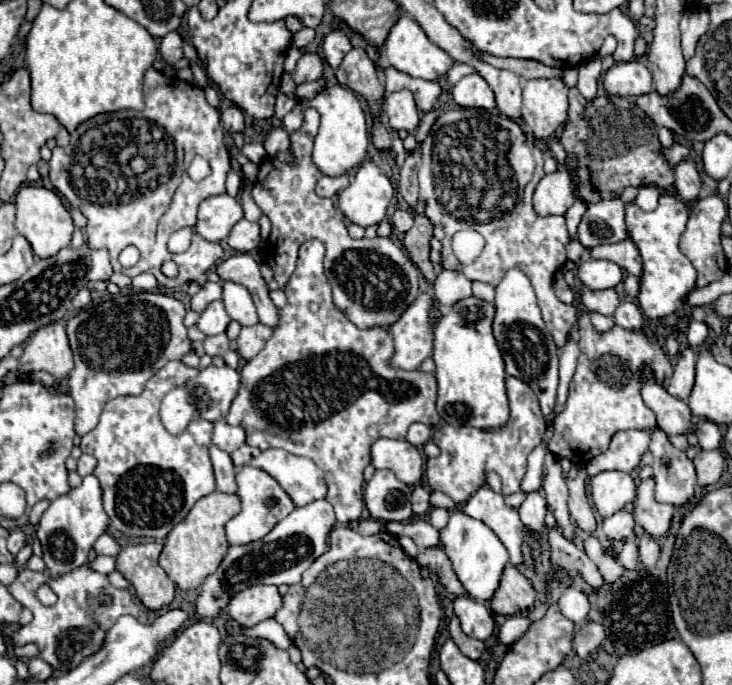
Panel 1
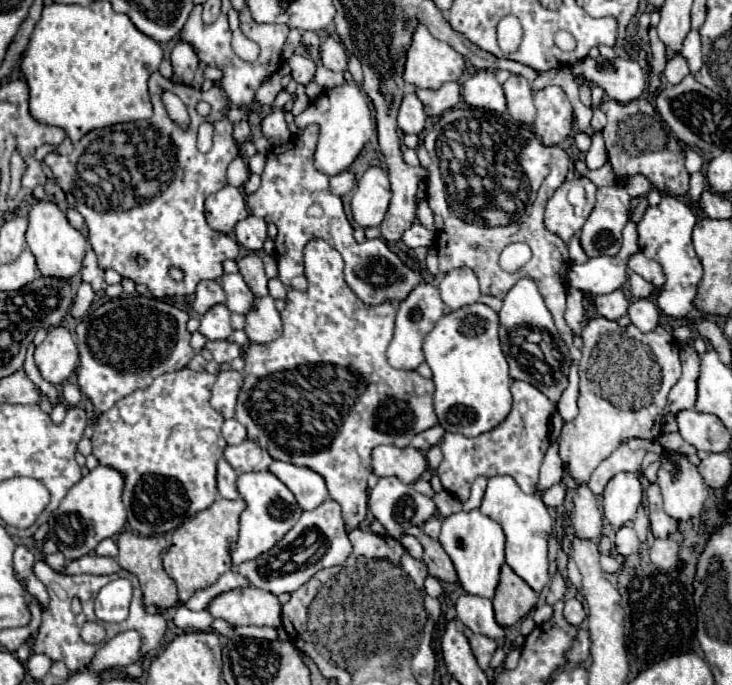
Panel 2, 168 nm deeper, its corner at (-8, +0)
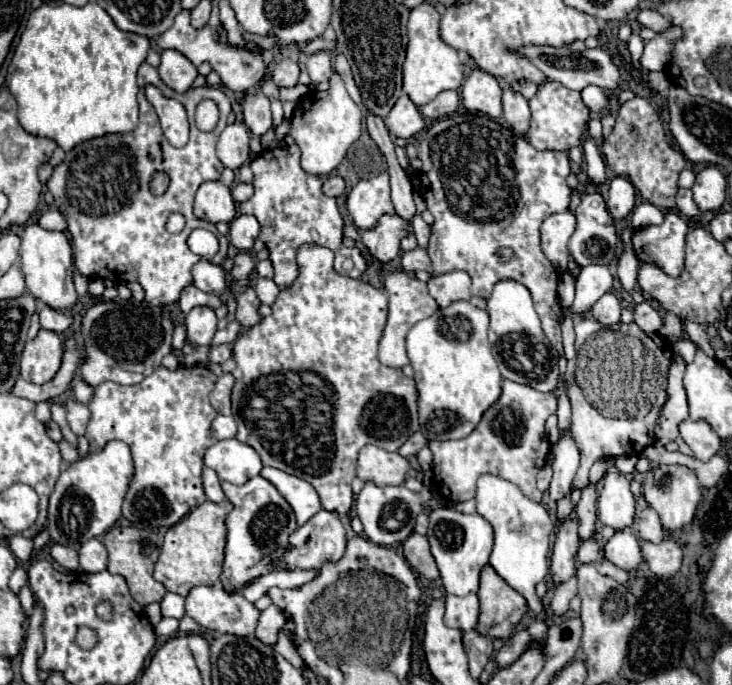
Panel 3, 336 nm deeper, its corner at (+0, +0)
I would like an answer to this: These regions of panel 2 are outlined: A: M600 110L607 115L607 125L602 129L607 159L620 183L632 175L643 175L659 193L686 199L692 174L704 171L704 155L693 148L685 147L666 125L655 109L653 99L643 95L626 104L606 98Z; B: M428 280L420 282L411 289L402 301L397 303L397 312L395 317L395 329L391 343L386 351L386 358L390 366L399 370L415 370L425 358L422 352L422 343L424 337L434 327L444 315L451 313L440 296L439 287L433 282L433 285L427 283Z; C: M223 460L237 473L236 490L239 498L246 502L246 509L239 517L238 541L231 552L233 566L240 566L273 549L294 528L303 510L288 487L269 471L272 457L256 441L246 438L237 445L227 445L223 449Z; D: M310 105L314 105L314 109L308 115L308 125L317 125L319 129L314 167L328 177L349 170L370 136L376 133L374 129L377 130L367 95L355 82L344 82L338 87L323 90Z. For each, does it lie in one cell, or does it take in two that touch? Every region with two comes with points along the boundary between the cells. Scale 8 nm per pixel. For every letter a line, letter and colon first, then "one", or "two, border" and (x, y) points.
A: two, border (686, 147), (684, 149), (684, 165), (690, 175)
B: one
C: two, border (268, 470), (244, 472), (237, 476)
D: one

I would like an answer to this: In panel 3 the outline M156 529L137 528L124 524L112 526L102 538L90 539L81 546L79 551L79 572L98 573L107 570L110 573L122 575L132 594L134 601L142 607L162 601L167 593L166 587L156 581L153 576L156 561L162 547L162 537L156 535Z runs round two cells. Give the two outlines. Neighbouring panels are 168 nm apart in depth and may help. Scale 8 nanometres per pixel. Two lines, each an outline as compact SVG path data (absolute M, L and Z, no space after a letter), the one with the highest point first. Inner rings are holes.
M124 524L112 526L102 536L104 546L108 551L107 571L122 575L126 579L132 598L144 608L152 603L162 601L167 593L166 587L156 581L153 576L163 544L160 533L159 535L156 535L156 533L158 533L156 529L137 528L137 526Z
M102 538L90 539L79 551L79 572L98 573L107 570L108 551Z

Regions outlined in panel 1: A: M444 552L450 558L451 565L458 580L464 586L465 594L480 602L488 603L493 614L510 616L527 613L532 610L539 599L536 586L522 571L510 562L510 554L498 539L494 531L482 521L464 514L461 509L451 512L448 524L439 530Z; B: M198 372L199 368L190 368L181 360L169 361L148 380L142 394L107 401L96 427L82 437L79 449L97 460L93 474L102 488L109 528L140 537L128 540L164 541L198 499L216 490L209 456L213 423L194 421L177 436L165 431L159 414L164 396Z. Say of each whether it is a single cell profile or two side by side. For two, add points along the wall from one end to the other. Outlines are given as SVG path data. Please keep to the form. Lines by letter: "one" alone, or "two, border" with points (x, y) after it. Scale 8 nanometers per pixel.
A: two, border (509, 562), (503, 568), (499, 585), (488, 603)
B: one

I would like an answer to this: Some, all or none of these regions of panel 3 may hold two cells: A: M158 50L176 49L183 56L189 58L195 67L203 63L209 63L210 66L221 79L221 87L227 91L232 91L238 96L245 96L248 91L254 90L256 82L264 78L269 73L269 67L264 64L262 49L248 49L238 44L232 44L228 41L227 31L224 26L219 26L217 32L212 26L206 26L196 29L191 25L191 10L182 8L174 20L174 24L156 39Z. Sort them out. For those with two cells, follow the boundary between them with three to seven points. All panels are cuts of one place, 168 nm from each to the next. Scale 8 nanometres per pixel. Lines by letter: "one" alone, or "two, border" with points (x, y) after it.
A: one

